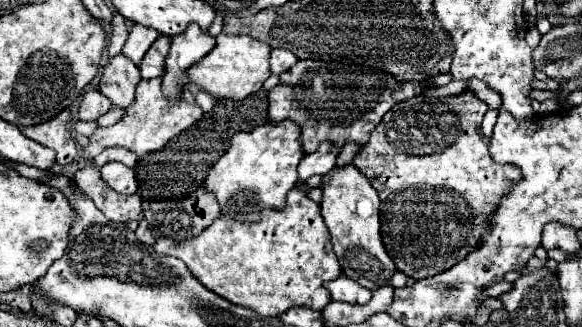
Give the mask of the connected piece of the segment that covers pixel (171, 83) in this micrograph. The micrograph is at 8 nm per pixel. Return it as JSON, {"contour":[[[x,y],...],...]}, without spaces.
{"contour":[[[191,24],[187,32],[181,32],[179,36],[171,38],[171,50],[165,62],[165,74],[163,74],[163,94],[175,102],[177,96],[183,90],[183,84],[187,84],[187,68],[207,56],[215,48],[215,38],[209,32],[203,32],[197,24]]]}

